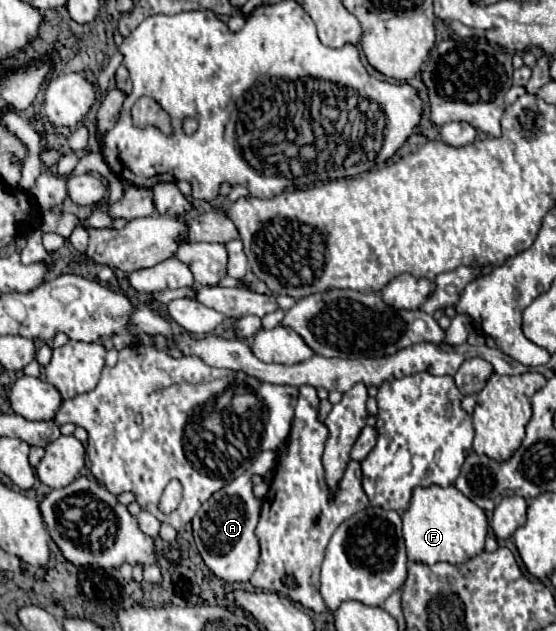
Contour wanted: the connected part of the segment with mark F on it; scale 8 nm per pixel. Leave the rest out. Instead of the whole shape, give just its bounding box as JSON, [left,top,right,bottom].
[402,485,488,565]

